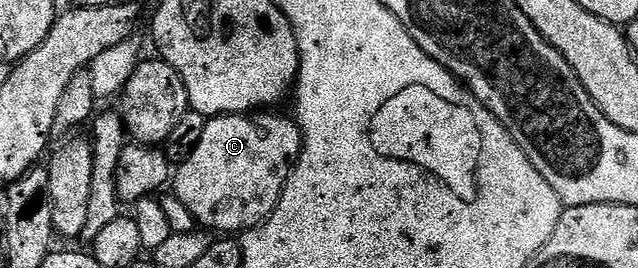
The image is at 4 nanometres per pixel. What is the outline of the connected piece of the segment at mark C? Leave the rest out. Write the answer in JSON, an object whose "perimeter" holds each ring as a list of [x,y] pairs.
{"perimeter":[[[265,110],[256,117],[257,124],[245,114],[236,116],[214,116],[206,119],[205,129],[203,130],[203,138],[199,138],[199,146],[195,146],[195,150],[189,155],[186,160],[176,165],[175,171],[171,176],[171,192],[179,198],[179,202],[183,202],[183,206],[187,206],[187,210],[191,210],[191,214],[196,218],[198,225],[202,229],[212,230],[217,234],[244,234],[258,228],[264,220],[269,219],[269,215],[275,210],[275,206],[279,202],[279,198],[283,194],[283,186],[287,182],[289,173],[293,170],[293,165],[296,164],[299,154],[301,153],[301,128],[297,125],[296,119],[292,115],[280,116],[277,110]]]}

